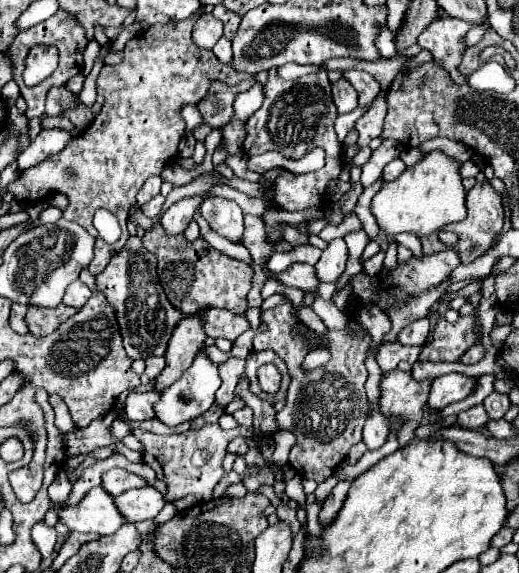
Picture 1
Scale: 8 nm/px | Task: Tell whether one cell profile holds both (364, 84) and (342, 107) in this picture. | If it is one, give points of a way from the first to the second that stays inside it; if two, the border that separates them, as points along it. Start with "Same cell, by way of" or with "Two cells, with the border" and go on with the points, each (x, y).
Two cells, with the border (344, 78), (347, 81), (349, 81), (351, 85), (353, 85), (355, 91), (357, 91), (358, 93), (358, 108)

